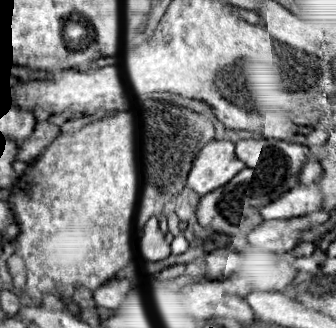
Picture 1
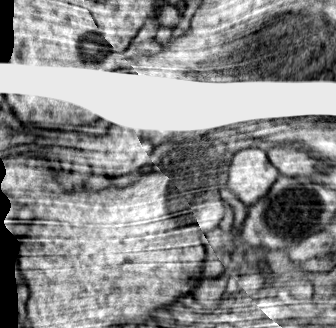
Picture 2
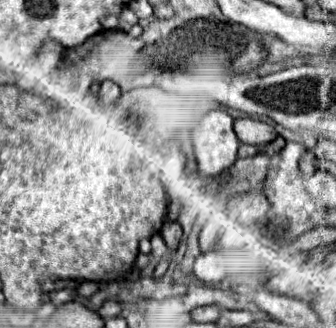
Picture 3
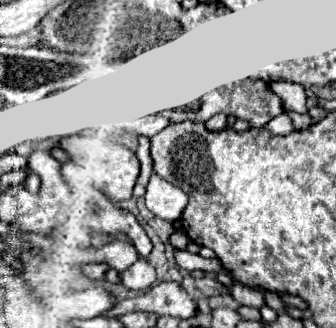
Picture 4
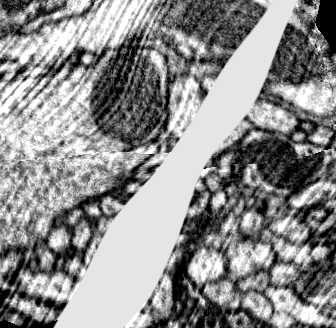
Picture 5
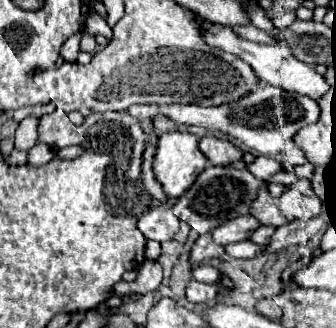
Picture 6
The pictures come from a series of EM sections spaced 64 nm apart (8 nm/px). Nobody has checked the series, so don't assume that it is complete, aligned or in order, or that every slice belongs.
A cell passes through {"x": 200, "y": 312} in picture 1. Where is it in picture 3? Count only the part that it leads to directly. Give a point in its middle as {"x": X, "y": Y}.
{"x": 295, "y": 312}

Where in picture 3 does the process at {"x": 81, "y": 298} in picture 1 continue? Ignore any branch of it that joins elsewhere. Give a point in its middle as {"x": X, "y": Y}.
{"x": 72, "y": 321}

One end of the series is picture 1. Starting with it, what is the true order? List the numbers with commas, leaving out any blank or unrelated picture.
1, 5, 2, 6, 4, 3

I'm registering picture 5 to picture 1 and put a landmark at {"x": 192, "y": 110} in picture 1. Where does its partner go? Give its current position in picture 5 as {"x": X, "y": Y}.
{"x": 153, "y": 46}

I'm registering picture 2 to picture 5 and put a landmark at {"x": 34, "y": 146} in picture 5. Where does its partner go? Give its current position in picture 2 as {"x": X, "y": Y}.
{"x": 118, "y": 257}

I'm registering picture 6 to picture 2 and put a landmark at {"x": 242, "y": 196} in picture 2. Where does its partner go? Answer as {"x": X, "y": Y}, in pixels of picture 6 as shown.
{"x": 166, "y": 189}

